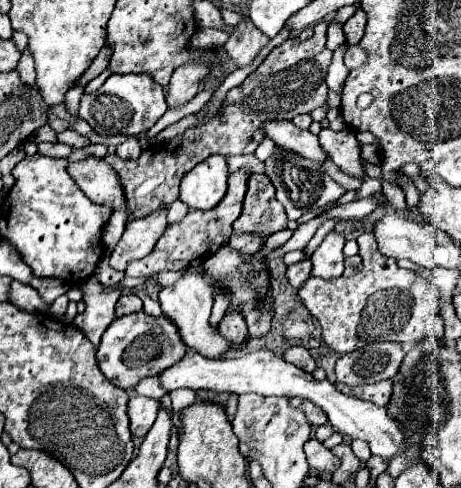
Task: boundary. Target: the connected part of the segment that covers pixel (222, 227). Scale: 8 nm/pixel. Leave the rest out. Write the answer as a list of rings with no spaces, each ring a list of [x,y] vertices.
[[[245,171],[229,175],[229,191],[219,201],[219,205],[215,205],[209,211],[189,209],[189,213],[185,215],[185,219],[181,223],[169,225],[165,229],[165,233],[159,237],[153,253],[149,253],[143,259],[133,261],[133,265],[127,267],[125,275],[129,275],[129,277],[147,277],[147,275],[163,273],[163,271],[181,271],[181,269],[187,269],[187,267],[203,265],[205,257],[213,255],[221,245],[225,245],[231,239],[231,233],[233,233],[231,223],[241,213],[243,195],[245,195],[245,189],[247,189],[247,177],[249,175]]]

